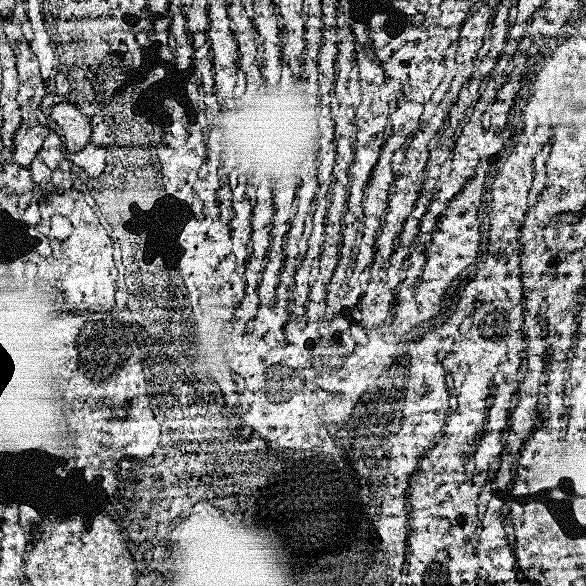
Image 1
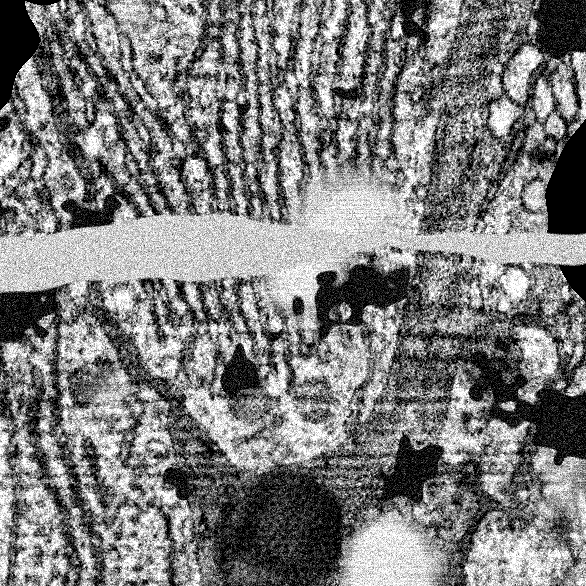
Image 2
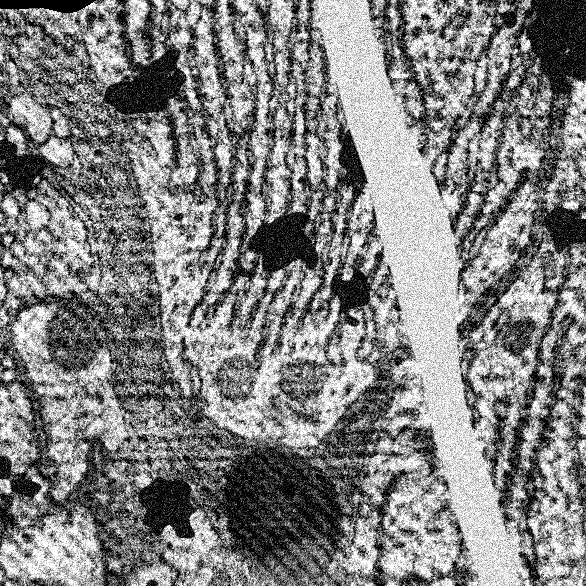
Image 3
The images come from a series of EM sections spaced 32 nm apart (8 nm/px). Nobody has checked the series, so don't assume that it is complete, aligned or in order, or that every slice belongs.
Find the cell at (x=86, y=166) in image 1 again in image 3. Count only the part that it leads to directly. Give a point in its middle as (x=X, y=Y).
(x=58, y=153)

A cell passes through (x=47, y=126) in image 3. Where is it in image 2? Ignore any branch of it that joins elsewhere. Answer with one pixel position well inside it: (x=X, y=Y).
(x=517, y=76)

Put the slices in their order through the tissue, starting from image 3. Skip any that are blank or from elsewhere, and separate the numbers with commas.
3, 2, 1

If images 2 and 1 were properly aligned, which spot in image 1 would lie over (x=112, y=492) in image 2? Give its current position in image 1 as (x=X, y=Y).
(x=465, y=441)

